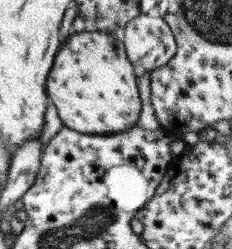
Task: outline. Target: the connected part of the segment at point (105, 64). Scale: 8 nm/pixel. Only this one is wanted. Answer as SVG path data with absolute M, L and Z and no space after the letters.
M86 29L70 32L63 47L59 47L47 75L45 93L57 107L57 115L67 129L83 134L112 134L138 122L141 101L136 82L124 45L109 33Z

